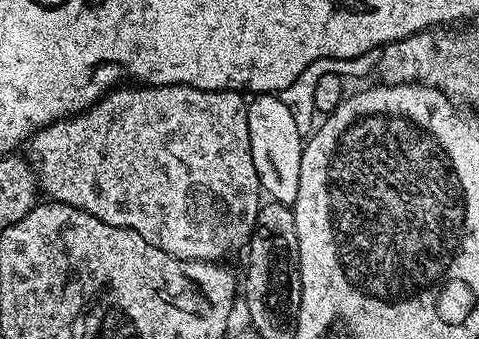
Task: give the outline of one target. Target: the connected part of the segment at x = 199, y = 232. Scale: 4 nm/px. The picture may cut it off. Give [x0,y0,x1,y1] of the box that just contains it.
[27,85,263,262]

